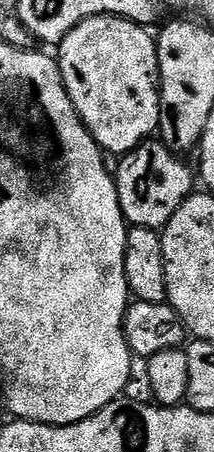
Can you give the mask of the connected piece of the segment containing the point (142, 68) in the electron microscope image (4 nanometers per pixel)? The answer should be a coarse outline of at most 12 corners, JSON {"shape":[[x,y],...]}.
{"shape":[[89,17],[56,46],[98,148],[131,153],[162,119],[147,26]]}

